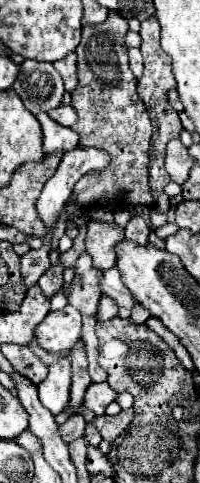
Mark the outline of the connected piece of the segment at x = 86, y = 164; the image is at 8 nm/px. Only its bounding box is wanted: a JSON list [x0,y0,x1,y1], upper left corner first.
[37,147,111,241]

